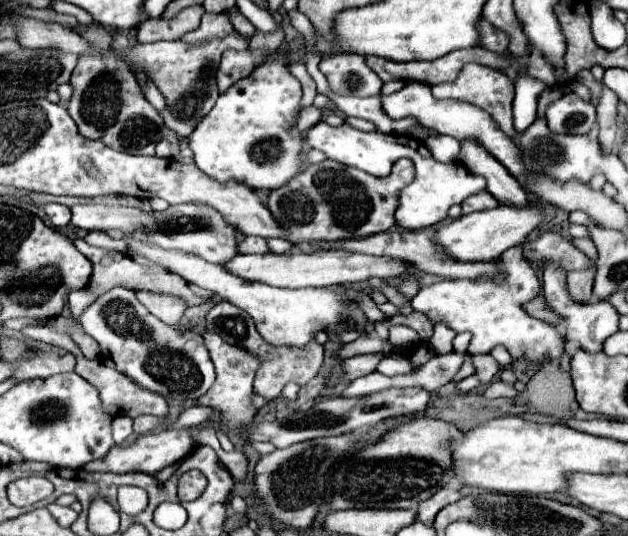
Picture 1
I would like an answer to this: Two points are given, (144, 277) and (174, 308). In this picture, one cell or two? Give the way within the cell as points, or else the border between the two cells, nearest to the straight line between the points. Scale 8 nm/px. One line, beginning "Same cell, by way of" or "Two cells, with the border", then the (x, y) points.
Two cells, with the border (135, 291), (145, 290), (149, 293), (173, 294), (175, 297), (181, 298), (183, 299), (183, 301), (186, 301), (186, 304), (189, 307)

